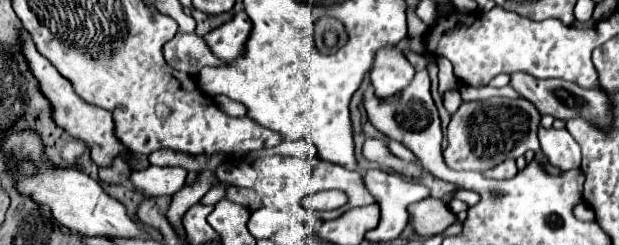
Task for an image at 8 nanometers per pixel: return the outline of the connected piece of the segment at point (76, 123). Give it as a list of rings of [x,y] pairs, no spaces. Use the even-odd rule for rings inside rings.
[[[21,29],[21,43],[25,43],[25,59],[29,59],[29,71],[33,71],[39,87],[41,87],[41,93],[45,95],[45,99],[49,99],[49,105],[51,105],[51,111],[53,111],[53,121],[63,129],[67,131],[73,139],[79,139],[79,141],[85,141],[89,145],[89,155],[93,159],[93,163],[97,165],[109,165],[113,157],[121,157],[127,149],[115,139],[113,135],[113,119],[111,119],[111,113],[109,111],[103,111],[99,107],[93,107],[89,103],[85,103],[83,99],[79,99],[71,87],[69,81],[65,81],[65,77],[61,77],[55,67],[35,49],[33,41],[31,41],[31,35],[27,35],[25,29]]]

